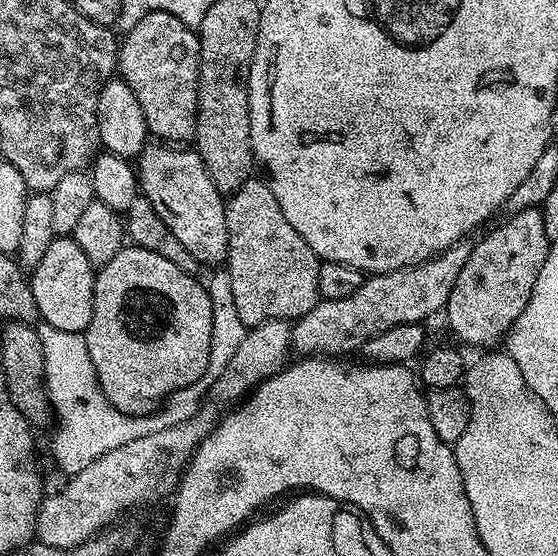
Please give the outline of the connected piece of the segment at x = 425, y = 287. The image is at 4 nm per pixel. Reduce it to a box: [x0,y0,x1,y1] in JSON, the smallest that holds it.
[292,240,473,359]

